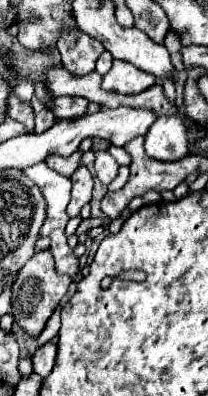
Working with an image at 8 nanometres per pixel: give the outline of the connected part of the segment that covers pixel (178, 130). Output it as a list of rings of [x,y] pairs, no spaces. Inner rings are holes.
[[[159,117],[145,135],[145,151],[159,161],[179,161],[189,155],[187,129],[181,117]]]

